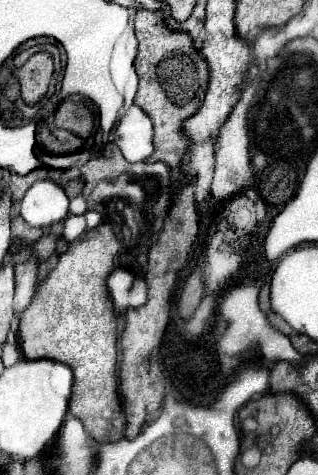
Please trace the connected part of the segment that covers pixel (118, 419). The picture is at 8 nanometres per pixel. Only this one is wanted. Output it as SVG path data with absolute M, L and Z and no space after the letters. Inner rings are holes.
M108 222L98 224L92 230L86 230L80 238L68 244L68 250L60 254L56 268L40 282L30 306L20 316L20 340L22 352L28 360L52 358L56 362L68 364L74 372L74 386L72 398L68 404L68 412L82 420L86 432L96 442L112 442L120 440L126 430L126 412L122 410L122 402L116 386L116 340L118 340L118 324L116 324L116 310L112 298L108 296L106 280L114 270L114 254L120 248L120 242Z

